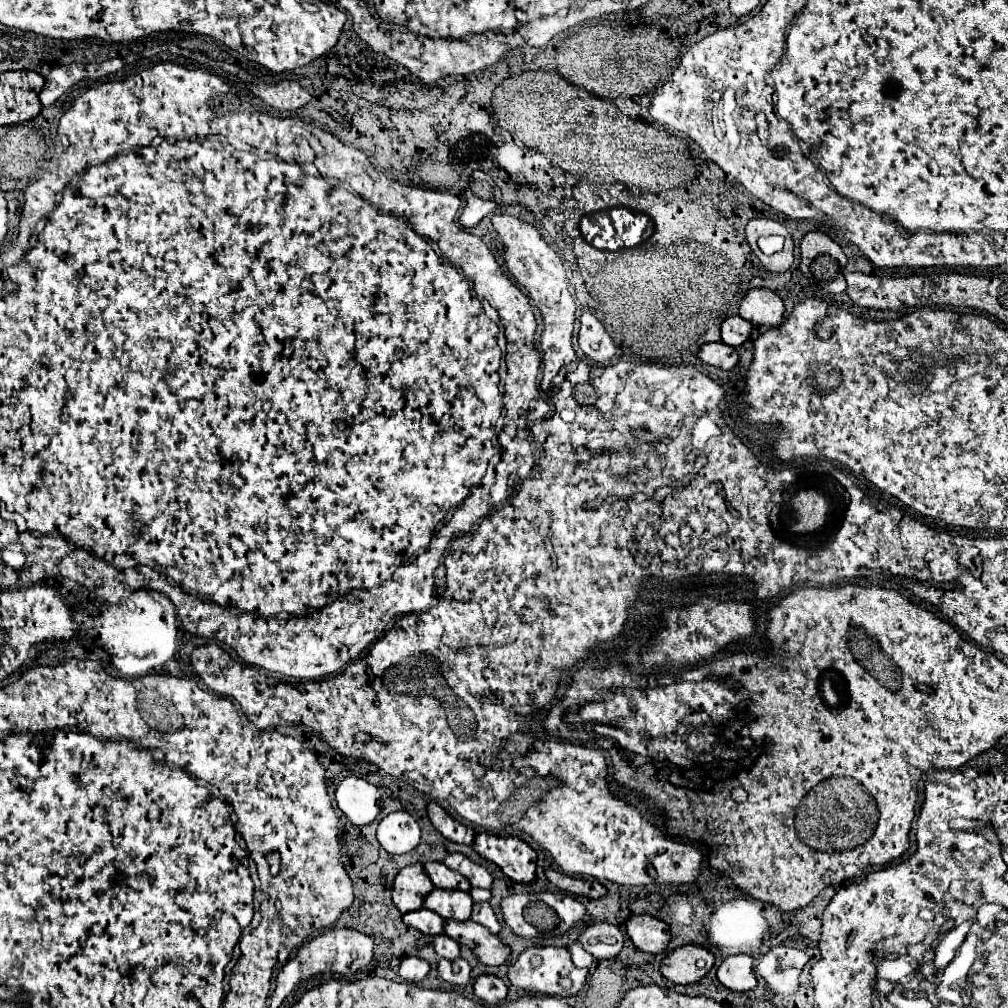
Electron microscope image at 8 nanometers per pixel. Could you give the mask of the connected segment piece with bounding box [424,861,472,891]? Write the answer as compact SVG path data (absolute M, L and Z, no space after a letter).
M438 861L426 863L424 869L438 889L460 889L460 891L470 891L472 889L472 885L468 883L466 877L448 869L444 863L438 863Z

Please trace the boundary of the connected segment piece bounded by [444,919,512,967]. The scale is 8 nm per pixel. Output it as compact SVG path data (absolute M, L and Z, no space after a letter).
M446 921L444 933L450 935L454 941L464 943L472 949L478 963L500 967L510 961L510 947L504 945L496 935L492 935L486 927L474 923L474 921Z

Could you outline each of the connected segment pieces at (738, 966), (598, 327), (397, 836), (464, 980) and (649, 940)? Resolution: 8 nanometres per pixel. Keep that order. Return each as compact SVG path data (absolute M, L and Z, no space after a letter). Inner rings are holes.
M750 955L726 957L716 971L718 981L732 991L748 991L758 985Z
M584 311L580 317L578 341L580 341L580 349L586 353L586 357L590 357L596 363L610 361L616 353L616 345L614 345L612 337L608 335L608 331L600 323L600 319L590 311Z
M406 811L390 813L378 825L378 841L390 855L408 853L420 843L420 825Z
M458 957L454 961L448 959L440 959L438 963L438 975L454 985L468 985L470 983L470 965Z
M634 915L626 921L628 935L632 943L646 953L664 953L670 943L670 931L668 925L656 917L650 915Z

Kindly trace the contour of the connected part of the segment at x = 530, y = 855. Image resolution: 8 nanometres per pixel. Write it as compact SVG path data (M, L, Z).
M478 833L472 845L484 859L496 863L512 881L532 883L536 879L536 851L518 837L496 837Z

